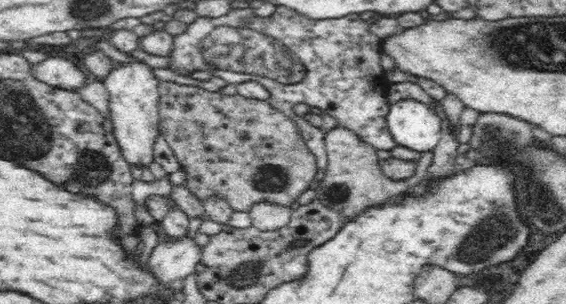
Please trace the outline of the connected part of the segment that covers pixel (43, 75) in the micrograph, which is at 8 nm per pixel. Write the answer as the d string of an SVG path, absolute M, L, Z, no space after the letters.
M52 56L31 64L31 73L36 80L68 90L81 88L91 79L78 60Z

